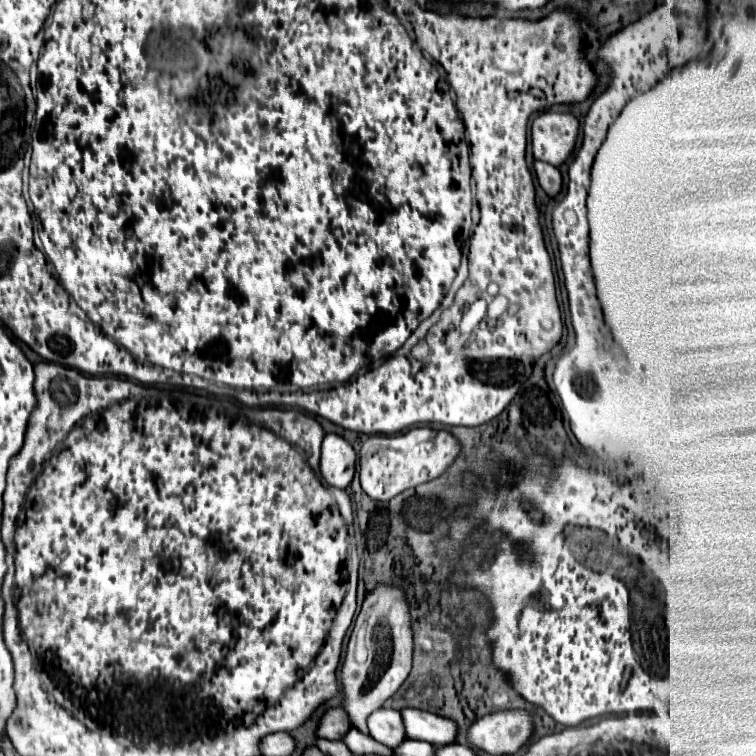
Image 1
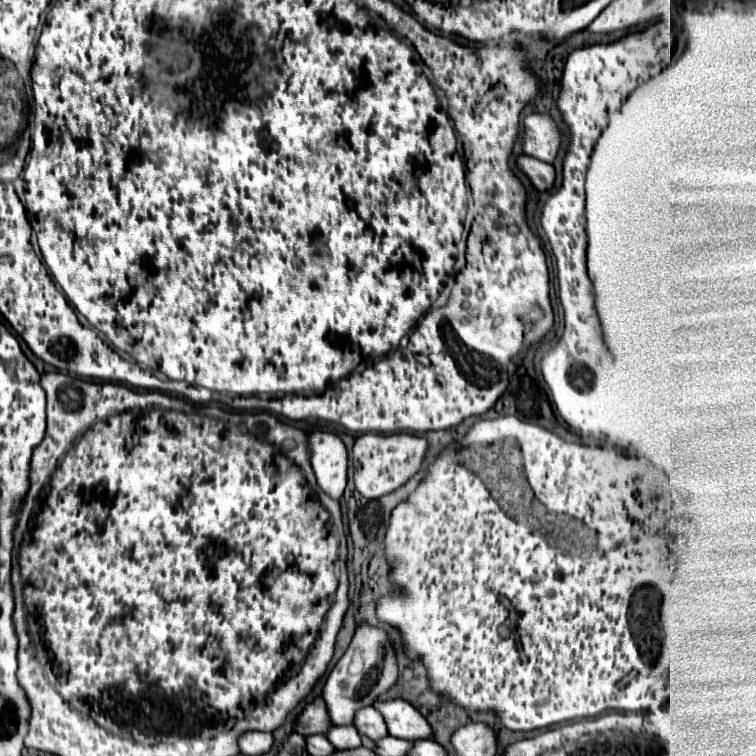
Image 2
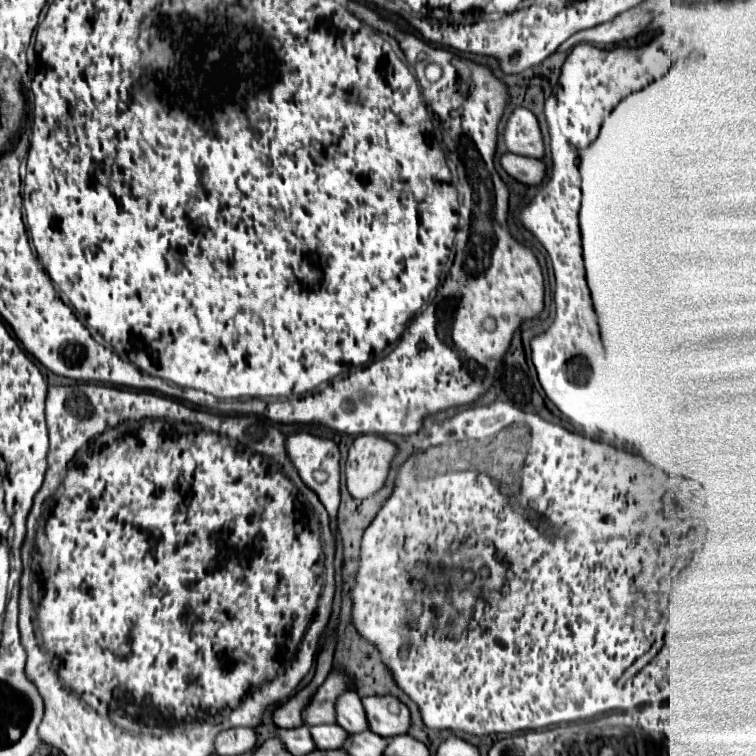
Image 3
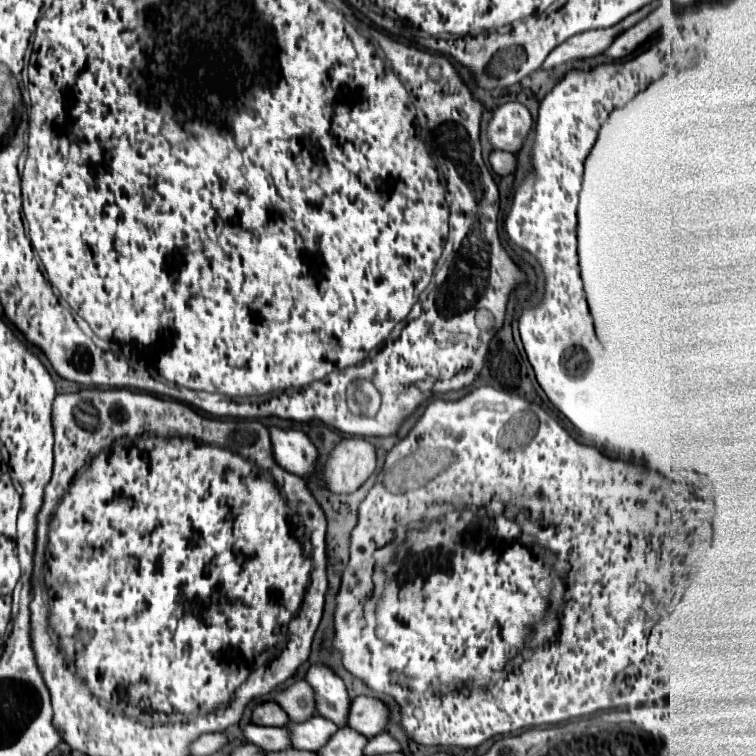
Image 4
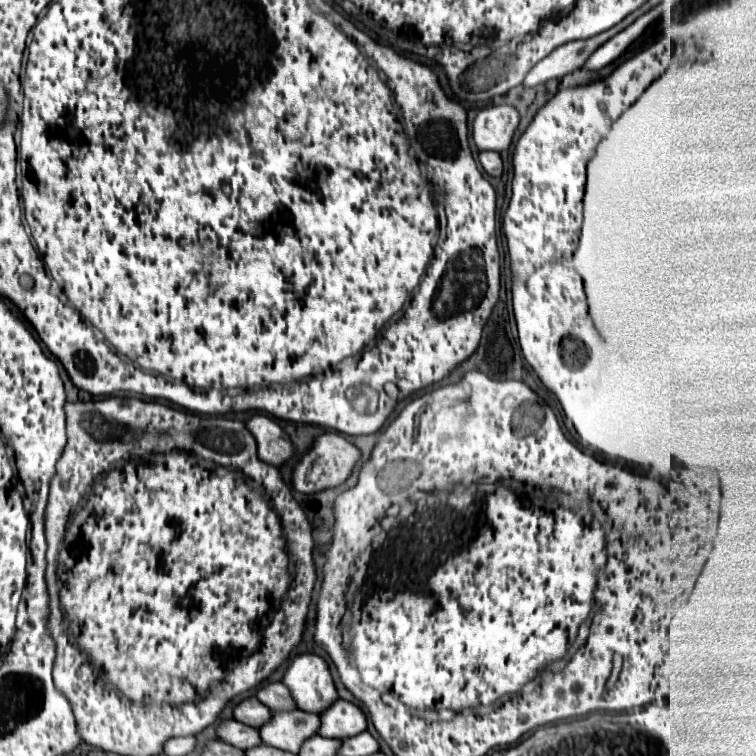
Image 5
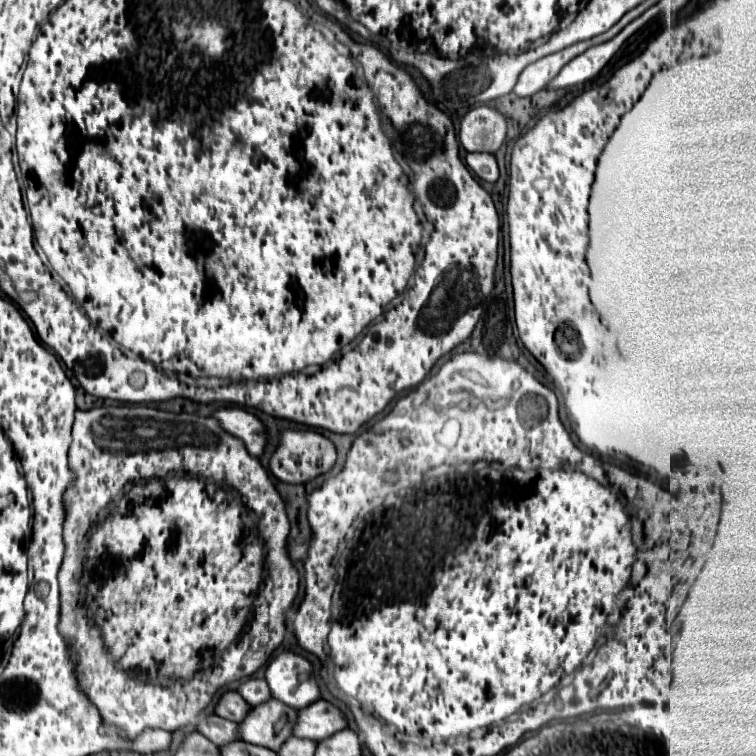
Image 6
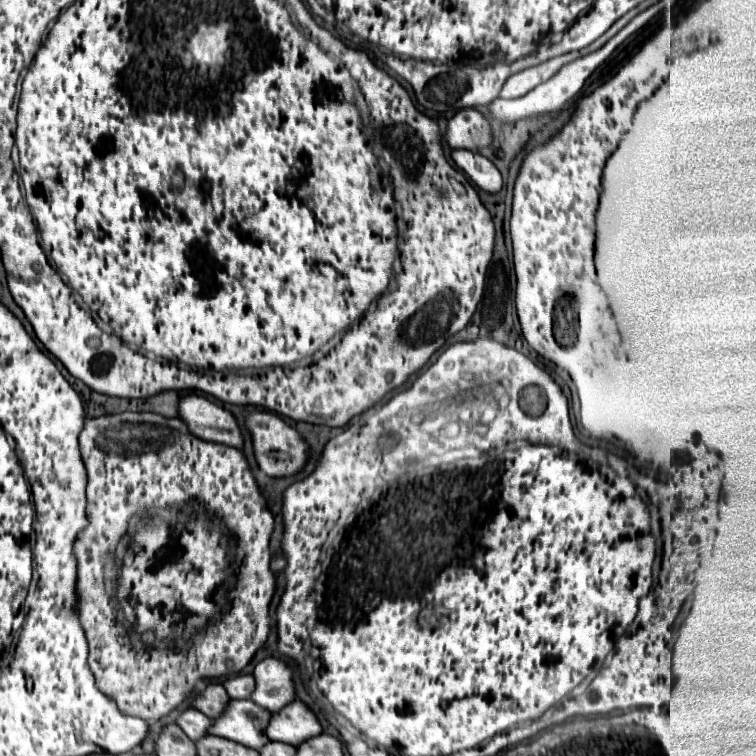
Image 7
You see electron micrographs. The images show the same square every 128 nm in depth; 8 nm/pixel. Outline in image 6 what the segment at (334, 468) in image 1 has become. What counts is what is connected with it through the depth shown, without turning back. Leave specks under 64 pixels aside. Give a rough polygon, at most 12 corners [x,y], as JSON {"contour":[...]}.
{"contour":[[218,408],[214,420],[252,456],[264,450],[262,422],[242,408]]}

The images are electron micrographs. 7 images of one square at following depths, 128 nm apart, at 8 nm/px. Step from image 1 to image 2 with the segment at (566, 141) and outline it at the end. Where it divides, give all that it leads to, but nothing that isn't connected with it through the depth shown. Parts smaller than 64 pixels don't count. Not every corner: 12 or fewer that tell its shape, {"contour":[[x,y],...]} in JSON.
{"contour":[[548,114],[524,118],[522,150],[552,162],[560,146],[558,126]]}

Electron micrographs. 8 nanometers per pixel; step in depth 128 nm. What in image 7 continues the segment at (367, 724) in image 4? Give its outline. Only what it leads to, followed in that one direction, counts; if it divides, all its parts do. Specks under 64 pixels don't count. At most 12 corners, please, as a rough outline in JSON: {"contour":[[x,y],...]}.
{"contour":[[300,700],[274,712],[264,734],[292,746],[318,736],[320,722]]}

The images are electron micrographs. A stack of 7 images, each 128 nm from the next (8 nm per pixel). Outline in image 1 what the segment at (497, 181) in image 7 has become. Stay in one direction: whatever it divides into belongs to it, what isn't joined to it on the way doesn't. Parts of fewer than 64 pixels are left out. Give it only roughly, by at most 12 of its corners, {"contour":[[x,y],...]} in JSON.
{"contour":[[534,162],[538,184],[548,196],[562,188],[562,174],[556,166]]}

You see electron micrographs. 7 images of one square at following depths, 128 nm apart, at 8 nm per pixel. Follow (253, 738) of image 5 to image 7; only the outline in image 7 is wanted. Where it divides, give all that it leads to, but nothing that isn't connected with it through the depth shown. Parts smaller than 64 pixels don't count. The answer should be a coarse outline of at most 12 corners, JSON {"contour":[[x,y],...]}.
{"contour":[[196,708],[178,714],[176,724],[190,740],[206,734],[210,718]]}

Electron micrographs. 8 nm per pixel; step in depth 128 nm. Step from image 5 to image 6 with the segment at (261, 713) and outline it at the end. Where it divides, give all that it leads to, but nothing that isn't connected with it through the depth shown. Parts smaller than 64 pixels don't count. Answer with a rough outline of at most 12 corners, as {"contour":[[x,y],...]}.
{"contour":[[224,692],[214,708],[220,718],[240,722],[250,706],[238,692]]}

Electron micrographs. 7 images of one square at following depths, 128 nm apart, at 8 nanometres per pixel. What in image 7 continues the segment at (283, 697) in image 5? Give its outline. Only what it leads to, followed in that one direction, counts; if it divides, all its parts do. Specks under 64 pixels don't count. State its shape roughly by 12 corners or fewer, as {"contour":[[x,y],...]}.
{"contour":[[250,674],[228,678],[222,686],[230,698],[248,698],[254,690]]}

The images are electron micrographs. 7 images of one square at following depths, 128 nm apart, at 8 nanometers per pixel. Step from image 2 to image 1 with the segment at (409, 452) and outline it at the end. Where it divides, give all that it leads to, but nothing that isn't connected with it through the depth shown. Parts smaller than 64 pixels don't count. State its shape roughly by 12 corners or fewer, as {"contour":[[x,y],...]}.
{"contour":[[446,430],[370,436],[360,484],[374,500],[438,478],[458,456]]}

